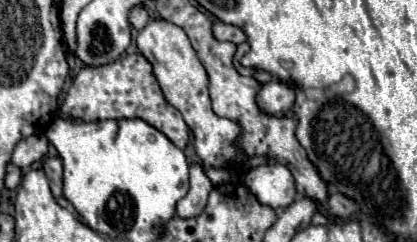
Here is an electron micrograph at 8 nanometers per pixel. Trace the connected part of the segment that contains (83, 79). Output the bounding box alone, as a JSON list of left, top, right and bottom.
[62,53,190,149]

